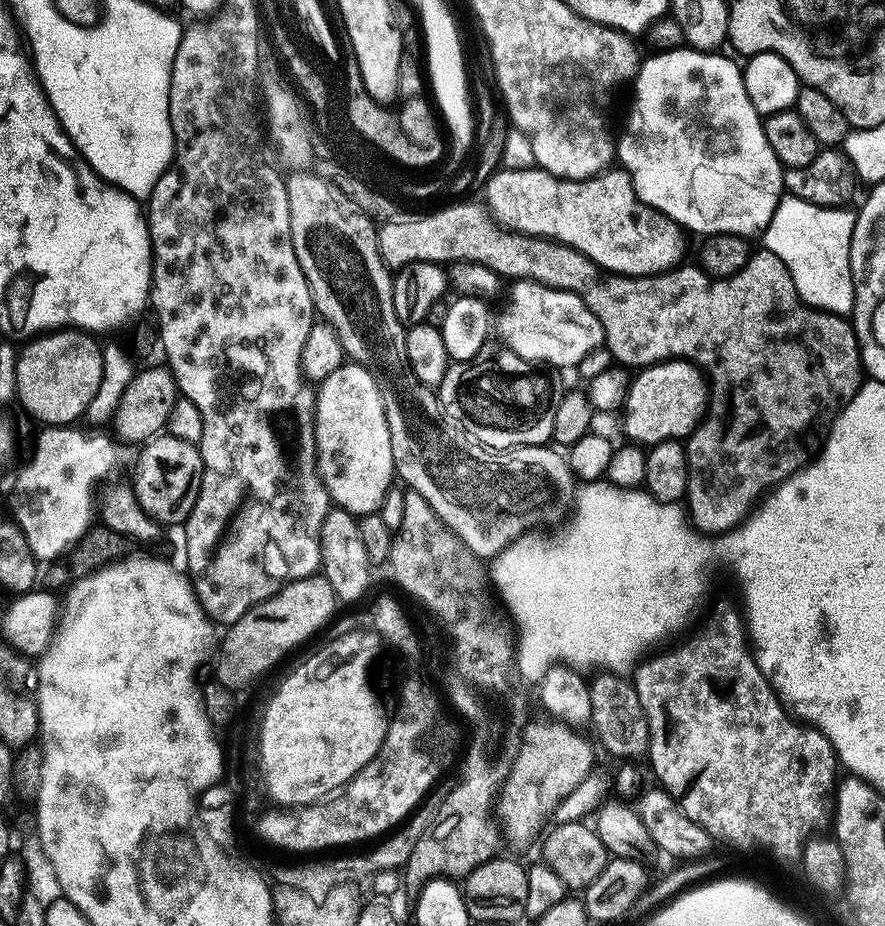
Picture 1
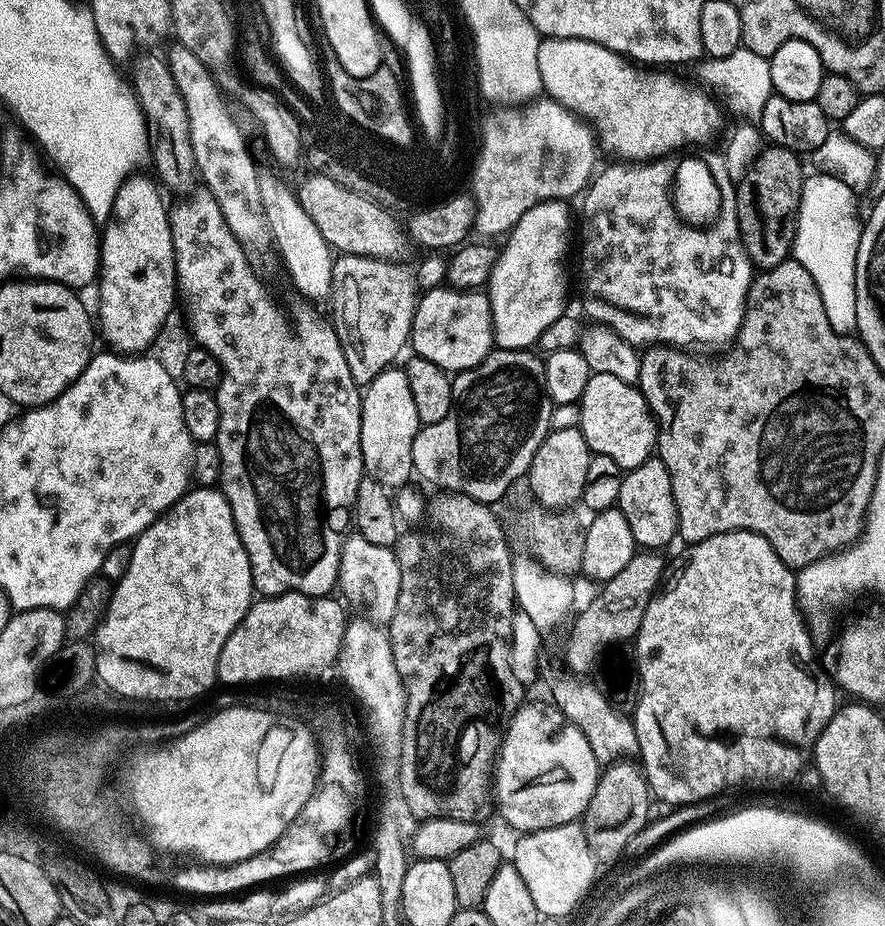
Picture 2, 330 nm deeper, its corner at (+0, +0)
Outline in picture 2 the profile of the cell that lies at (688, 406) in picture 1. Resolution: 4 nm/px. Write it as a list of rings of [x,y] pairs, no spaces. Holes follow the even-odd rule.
[[[592,372],[586,382],[586,390],[580,395],[580,432],[586,438],[589,449],[595,455],[614,458],[621,470],[637,468],[653,455],[656,446],[656,418],[648,408],[648,403],[640,393],[636,384],[622,382],[622,378],[614,378],[614,374],[605,372]]]

